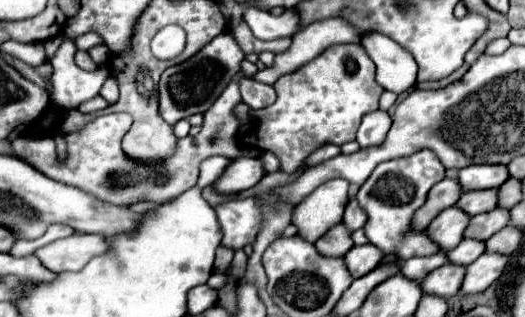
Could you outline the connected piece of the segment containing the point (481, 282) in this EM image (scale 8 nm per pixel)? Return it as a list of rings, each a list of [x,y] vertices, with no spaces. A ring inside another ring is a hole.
[[[485,252],[473,264],[467,266],[467,274],[461,286],[461,294],[477,294],[489,288],[505,270],[509,256],[497,252]]]

